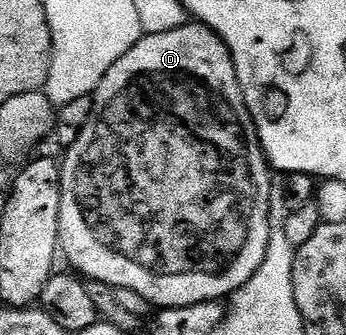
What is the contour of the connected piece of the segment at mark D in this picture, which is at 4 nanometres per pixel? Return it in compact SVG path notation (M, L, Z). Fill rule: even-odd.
M186 22L181 28L169 33L142 35L141 41L127 50L127 54L123 54L123 58L119 58L111 70L107 70L92 98L93 116L87 122L83 134L79 134L76 142L64 153L65 160L61 164L59 248L64 259L66 256L82 277L110 284L113 290L135 290L135 294L143 294L143 298L147 298L150 306L161 310L186 308L192 304L206 304L209 300L220 301L232 297L251 279L255 270L261 268L265 255L269 253L271 186L275 176L269 167L269 159L265 157L255 122L247 110L247 102L243 98L243 90L233 65L233 55L225 43L206 24L200 22Z

